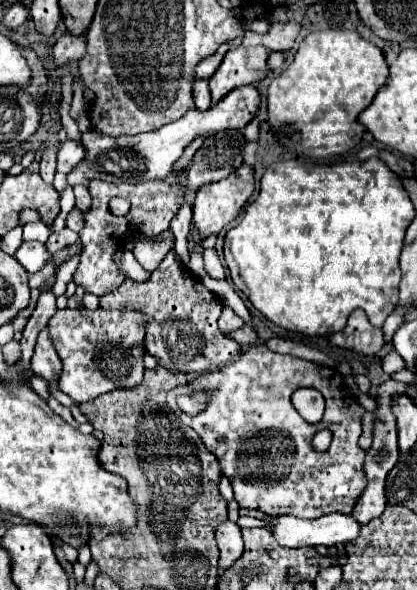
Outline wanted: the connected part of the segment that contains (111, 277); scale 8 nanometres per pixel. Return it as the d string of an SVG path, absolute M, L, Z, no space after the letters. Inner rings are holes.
M186 171L168 173L166 181L146 181L146 183L104 183L104 181L90 181L90 197L92 205L84 213L84 229L80 231L80 239L84 243L84 251L80 255L80 265L74 273L74 283L84 287L86 293L102 297L104 293L110 293L112 289L118 289L126 275L120 271L120 267L114 263L114 253L122 245L126 237L142 235L146 239L154 239L162 231L170 227L172 217L178 213L178 209L184 203L184 185L186 185ZM112 197L124 197L132 203L132 209L124 217L114 217L108 209L108 201Z

